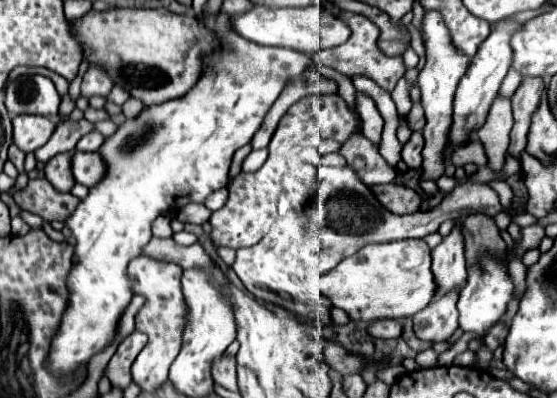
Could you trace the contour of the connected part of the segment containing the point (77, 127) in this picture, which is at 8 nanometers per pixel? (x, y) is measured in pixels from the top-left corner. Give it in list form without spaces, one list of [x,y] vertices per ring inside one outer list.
[[[81,119],[81,121],[65,121],[65,123],[59,123],[57,129],[53,131],[53,135],[49,137],[47,145],[39,147],[35,151],[35,157],[37,161],[43,161],[47,163],[51,157],[55,157],[57,153],[69,153],[75,149],[77,141],[85,135],[93,131],[93,123],[89,123],[87,119]]]

